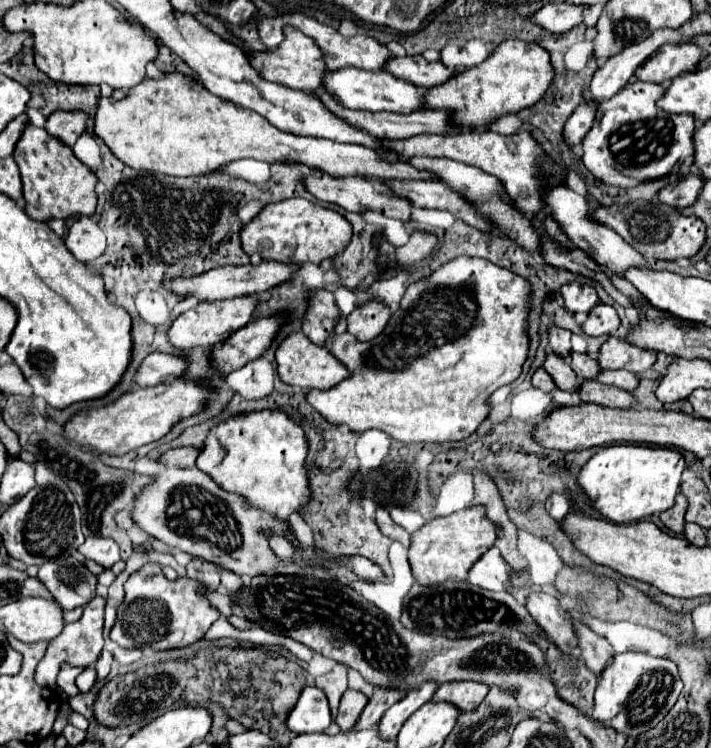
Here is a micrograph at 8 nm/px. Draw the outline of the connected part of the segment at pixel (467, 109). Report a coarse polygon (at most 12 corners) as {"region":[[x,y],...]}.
{"region":[[504,40],[424,92],[452,126],[488,130],[544,96],[536,42]]}

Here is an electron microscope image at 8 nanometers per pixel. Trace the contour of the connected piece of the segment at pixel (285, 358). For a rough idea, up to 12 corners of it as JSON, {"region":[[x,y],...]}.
{"region":[[302,332],[276,348],[280,380],[326,390],[346,368]]}

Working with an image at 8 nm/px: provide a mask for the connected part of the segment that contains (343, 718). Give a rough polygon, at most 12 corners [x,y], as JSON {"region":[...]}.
{"region":[[348,688],[340,700],[336,724],[354,726],[368,702],[366,694]]}

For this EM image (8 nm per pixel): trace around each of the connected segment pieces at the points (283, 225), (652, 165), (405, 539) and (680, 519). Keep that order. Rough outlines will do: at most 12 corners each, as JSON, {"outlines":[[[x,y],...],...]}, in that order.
{"outlines":[[[306,198],[268,204],[242,228],[262,260],[322,264],[350,222]],[[638,80],[600,102],[582,160],[608,186],[672,174],[694,118]],[[386,508],[376,510],[376,524],[388,538],[410,548],[410,534],[390,518]],[[676,496],[676,504],[660,514],[670,532],[682,534],[688,498]]]}

